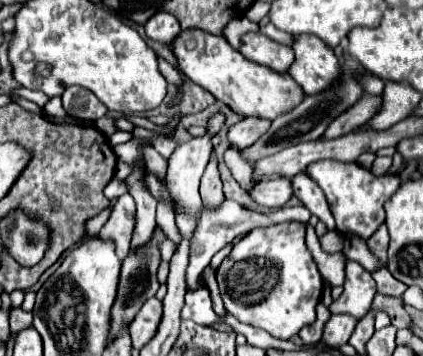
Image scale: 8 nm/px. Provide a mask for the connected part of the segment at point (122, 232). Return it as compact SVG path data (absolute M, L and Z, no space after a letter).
M122 195L112 207L110 219L100 229L100 239L108 239L116 247L116 255L122 261L128 255L130 239L132 239L132 215L136 213L132 195Z

